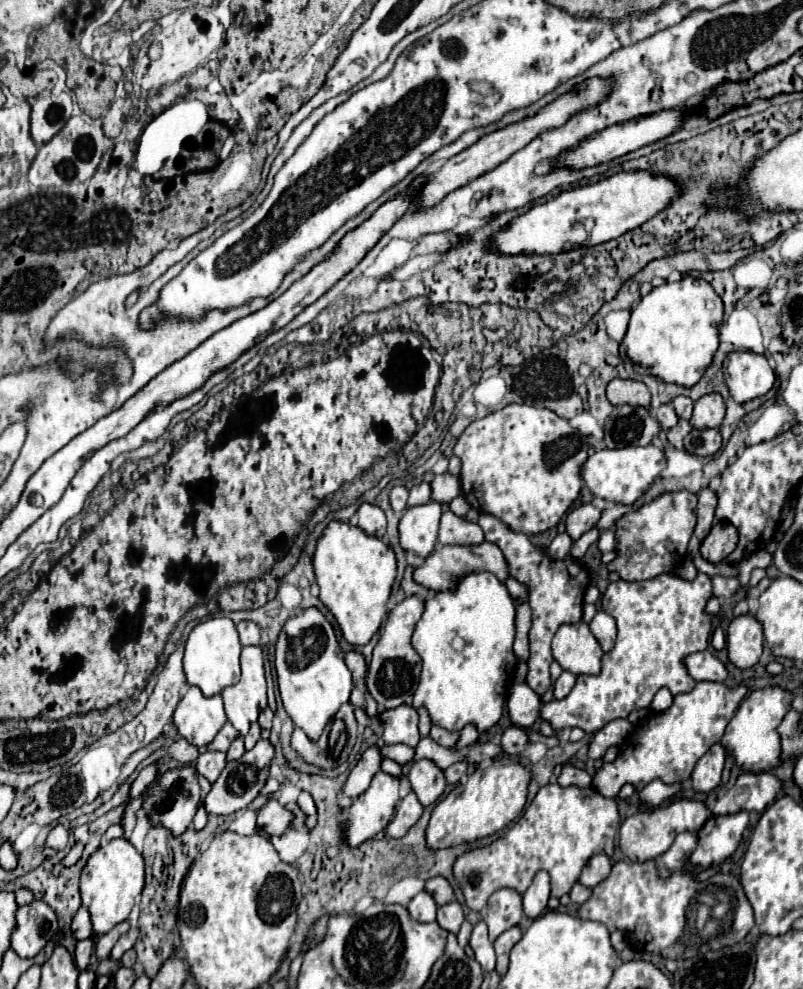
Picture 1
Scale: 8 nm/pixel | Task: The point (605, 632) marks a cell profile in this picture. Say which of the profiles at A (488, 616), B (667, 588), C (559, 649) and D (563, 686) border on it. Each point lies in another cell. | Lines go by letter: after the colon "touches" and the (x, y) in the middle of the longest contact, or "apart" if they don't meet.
A: apart
B: touches (616, 629)
C: touches (595, 638)
D: apart

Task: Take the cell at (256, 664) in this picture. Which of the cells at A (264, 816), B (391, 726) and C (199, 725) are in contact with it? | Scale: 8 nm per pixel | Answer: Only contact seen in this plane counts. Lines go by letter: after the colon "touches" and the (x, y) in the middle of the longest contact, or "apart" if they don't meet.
A: apart
B: apart
C: touches (224, 707)

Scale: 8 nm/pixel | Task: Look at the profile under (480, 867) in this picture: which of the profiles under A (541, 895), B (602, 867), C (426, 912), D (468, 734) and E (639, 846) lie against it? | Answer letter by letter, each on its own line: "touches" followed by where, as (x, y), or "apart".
A: touches (535, 875)
B: touches (590, 858)
C: apart
D: apart
E: touches (618, 830)

